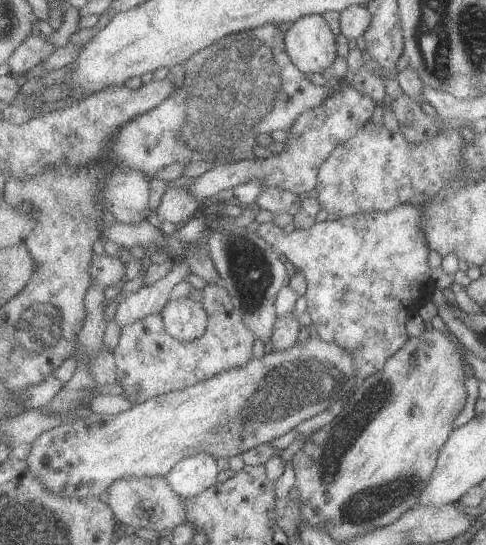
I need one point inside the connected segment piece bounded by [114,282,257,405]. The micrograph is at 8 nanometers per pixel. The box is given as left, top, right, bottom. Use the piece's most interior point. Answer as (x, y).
(169, 364)

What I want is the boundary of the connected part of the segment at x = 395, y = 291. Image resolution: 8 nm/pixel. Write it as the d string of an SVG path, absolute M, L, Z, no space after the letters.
M402 205L390 212L369 212L315 223L307 230L295 228L290 234L285 234L283 228L272 223L258 227L258 232L271 242L273 248L305 276L308 283L307 312L312 318L312 326L324 342L336 343L353 352L353 374L359 382L382 372L388 361L407 345L411 338L408 322L418 315L423 301L429 300L437 288L431 278L432 268L429 268L430 248L426 232L422 230L423 213L418 205Z

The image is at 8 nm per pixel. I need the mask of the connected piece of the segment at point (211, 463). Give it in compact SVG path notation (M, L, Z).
M202 453L184 459L166 477L171 488L183 500L194 498L217 483L219 476L218 460Z

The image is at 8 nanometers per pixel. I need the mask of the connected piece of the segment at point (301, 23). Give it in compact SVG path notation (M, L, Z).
M322 15L299 18L286 27L286 48L305 75L327 75L337 60L337 40Z

